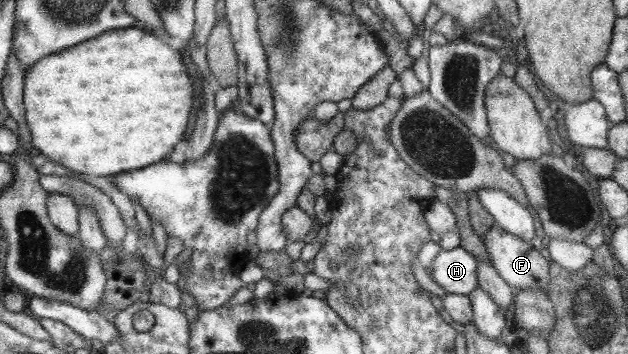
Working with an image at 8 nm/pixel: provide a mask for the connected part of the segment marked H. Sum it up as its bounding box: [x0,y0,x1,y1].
[431,247,480,296]

